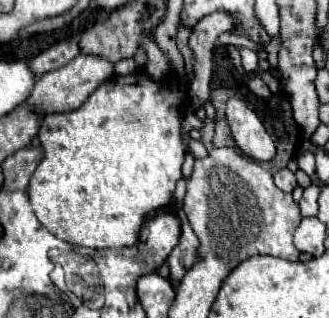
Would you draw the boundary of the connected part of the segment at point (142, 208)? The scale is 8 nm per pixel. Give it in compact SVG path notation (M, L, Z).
M178 26L176 44L184 58L186 72L178 74L178 70L170 66L168 84L152 80L146 70L128 76L112 76L98 86L98 90L80 108L44 116L38 132L44 158L30 178L30 204L40 224L56 238L86 248L134 246L138 242L144 216L172 200L176 182L182 178L182 164L186 158L186 148L180 138L180 110L188 102L186 90L194 78L194 52L188 46L192 32L194 28L190 26Z

